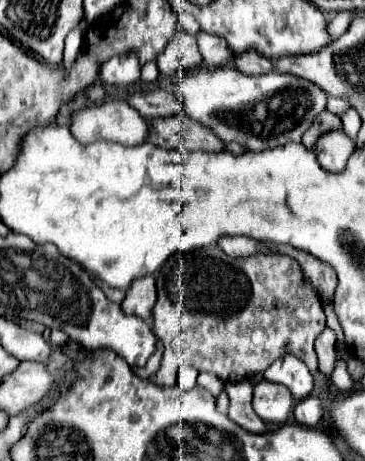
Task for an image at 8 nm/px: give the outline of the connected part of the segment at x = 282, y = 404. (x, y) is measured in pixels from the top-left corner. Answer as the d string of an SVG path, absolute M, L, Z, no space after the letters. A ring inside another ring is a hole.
M259 381L253 387L253 411L265 421L265 423L285 423L289 413L293 409L293 397L287 387L279 383Z

